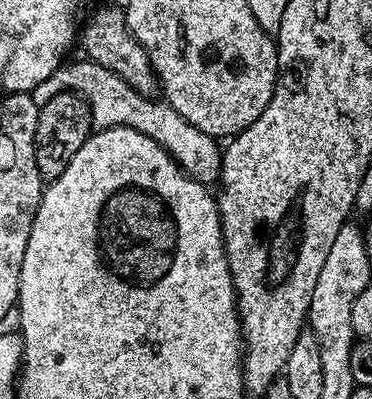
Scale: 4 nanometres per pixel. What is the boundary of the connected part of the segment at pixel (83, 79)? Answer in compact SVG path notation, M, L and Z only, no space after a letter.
M90 60L82 61L68 61L48 78L41 80L41 84L37 84L34 90L30 91L33 101L42 104L58 94L74 92L87 102L88 108L91 109L92 123L96 127L126 126L129 130L141 132L157 144L161 144L161 148L165 148L171 154L183 173L204 184L218 183L223 155L220 143L216 139L201 132L201 128L189 124L189 120L185 120L185 116L178 114L166 101L151 102L155 100L146 94L136 92L109 68L101 68Z

